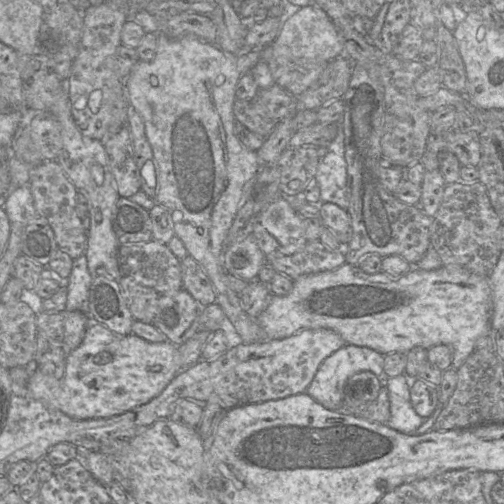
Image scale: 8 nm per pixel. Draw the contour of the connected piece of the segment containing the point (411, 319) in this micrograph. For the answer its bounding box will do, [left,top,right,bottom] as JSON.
[256,263,492,370]

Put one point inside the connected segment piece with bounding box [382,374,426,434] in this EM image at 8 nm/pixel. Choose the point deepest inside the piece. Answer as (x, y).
(403, 418)

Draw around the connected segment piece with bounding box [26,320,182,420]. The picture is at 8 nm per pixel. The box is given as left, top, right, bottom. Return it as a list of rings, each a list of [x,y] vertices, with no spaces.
[[[90,320],[90,325],[87,327],[85,336],[82,343],[70,352],[65,358],[65,373],[61,379],[56,379],[52,376],[42,373],[38,368],[34,370],[33,374],[29,378],[26,385],[26,397],[32,398],[34,400],[40,401],[45,404],[48,408],[56,409],[67,416],[77,419],[77,420],[87,420],[87,419],[102,419],[110,418],[116,415],[123,414],[125,412],[131,411],[141,405],[150,402],[153,398],[158,396],[166,386],[175,378],[175,376],[181,371],[180,369],[180,358],[177,350],[177,346],[170,341],[152,343],[148,342],[137,335],[120,335],[100,323],[93,323]]]

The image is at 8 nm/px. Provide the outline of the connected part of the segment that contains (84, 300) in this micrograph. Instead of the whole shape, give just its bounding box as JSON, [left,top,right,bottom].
[65,254,92,315]

